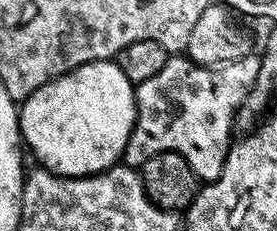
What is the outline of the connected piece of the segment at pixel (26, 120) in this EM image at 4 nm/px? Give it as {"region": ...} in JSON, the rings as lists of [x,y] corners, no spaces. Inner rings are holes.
{"region":[[[107,60],[105,62],[89,62],[80,68],[76,68],[72,72],[62,74],[59,78],[53,78],[48,84],[44,84],[44,88],[36,88],[36,92],[32,92],[32,96],[28,96],[25,102],[21,103],[18,111],[18,128],[20,138],[23,143],[39,158],[41,165],[45,169],[51,170],[53,174],[59,174],[62,178],[87,178],[90,174],[99,174],[105,170],[111,170],[112,167],[122,162],[122,153],[126,151],[128,144],[128,136],[134,127],[136,120],[136,100],[134,99],[135,83],[128,80],[128,76],[122,71],[121,65],[117,61]]]}

